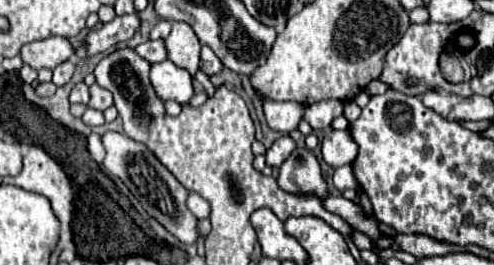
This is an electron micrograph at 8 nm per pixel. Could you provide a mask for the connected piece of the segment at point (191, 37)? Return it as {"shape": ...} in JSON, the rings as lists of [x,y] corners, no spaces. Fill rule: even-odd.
{"shape":[[[173,22],[173,30],[165,38],[165,46],[167,46],[169,60],[175,66],[185,68],[195,78],[195,72],[199,68],[201,44],[199,44],[193,28],[185,22]]]}

